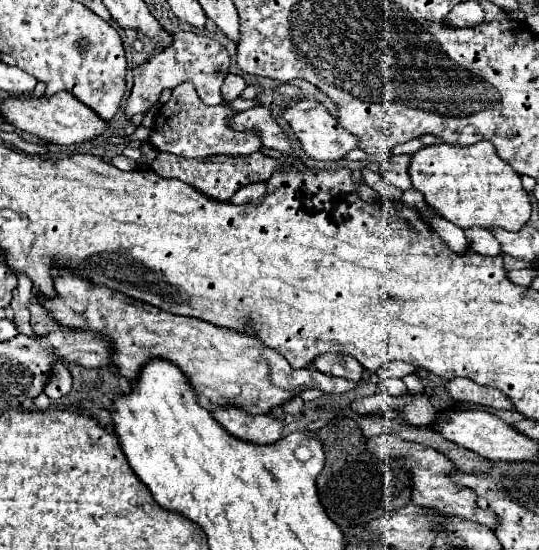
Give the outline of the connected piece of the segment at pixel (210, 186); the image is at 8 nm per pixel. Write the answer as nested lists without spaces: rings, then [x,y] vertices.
[[[159,152],[157,158],[153,160],[151,168],[163,176],[163,178],[177,178],[181,182],[187,182],[191,186],[195,186],[197,190],[201,190],[203,194],[207,194],[209,198],[215,200],[229,200],[239,188],[253,184],[253,182],[267,182],[271,178],[271,174],[277,168],[277,160],[271,156],[265,156],[261,152],[249,154],[249,156],[209,156],[209,158],[179,158],[175,154],[169,152]]]

